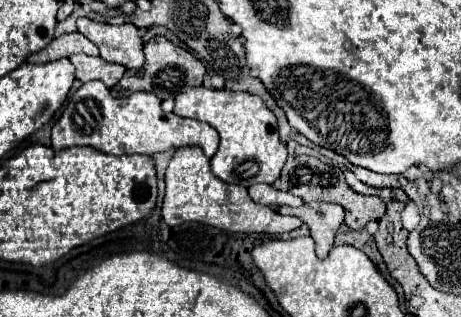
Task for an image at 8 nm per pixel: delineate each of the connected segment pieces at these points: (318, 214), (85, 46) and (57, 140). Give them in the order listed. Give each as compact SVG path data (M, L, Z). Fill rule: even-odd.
M312 201L304 203L302 207L278 207L278 213L282 215L294 215L300 217L308 227L310 235L316 241L316 255L324 259L332 245L334 245L334 235L342 225L342 207L336 203L324 203L324 201Z
M74 31L74 33L66 33L66 35L56 37L48 47L44 47L38 53L32 53L28 57L28 63L48 63L48 61L56 61L62 57L70 57L74 53L98 55L98 47L90 39L86 39L84 35Z
M88 81L70 97L62 117L52 127L52 147L56 151L72 145L88 145L108 155L154 155L168 149L196 145L202 147L206 157L212 157L218 149L218 133L208 123L164 113L160 99L152 93L136 91L130 97L116 99L104 83Z

